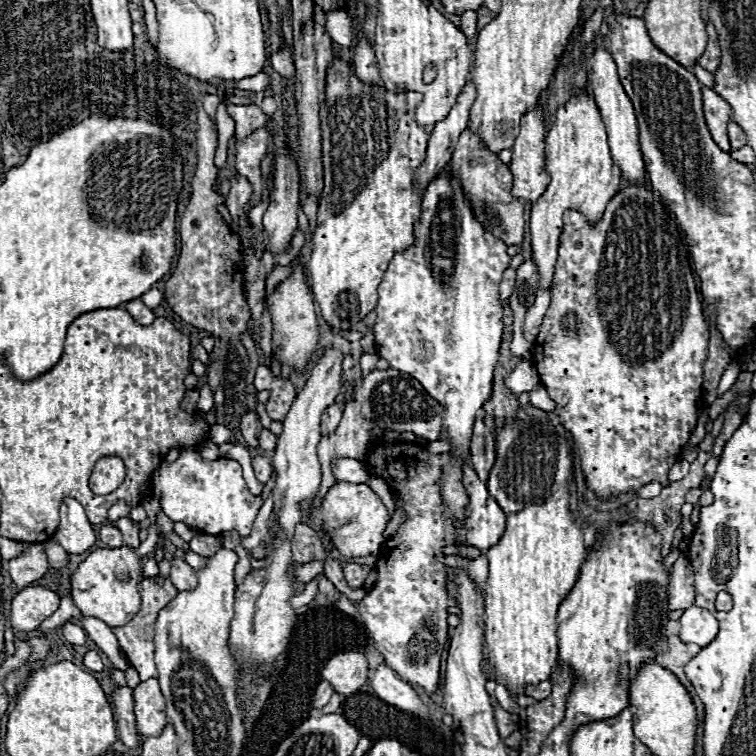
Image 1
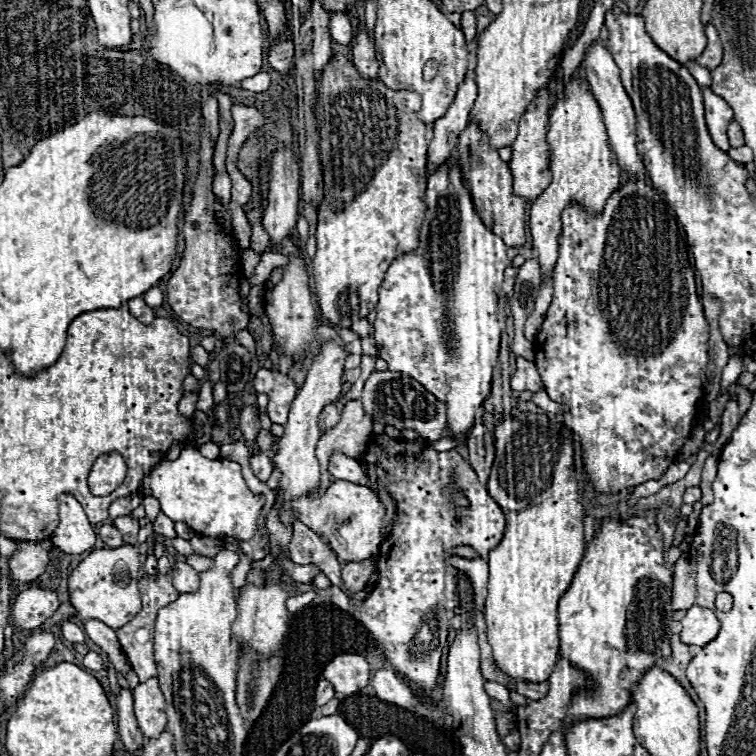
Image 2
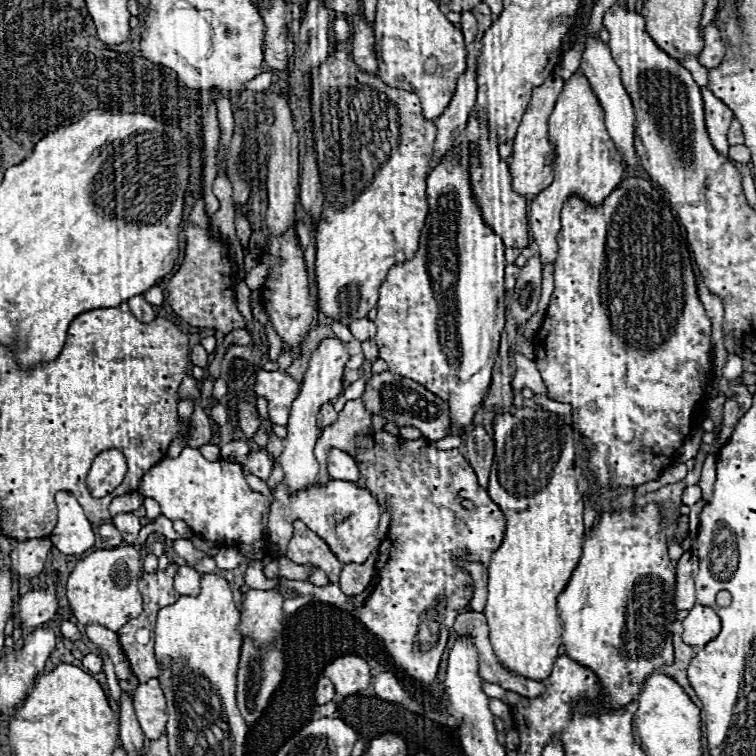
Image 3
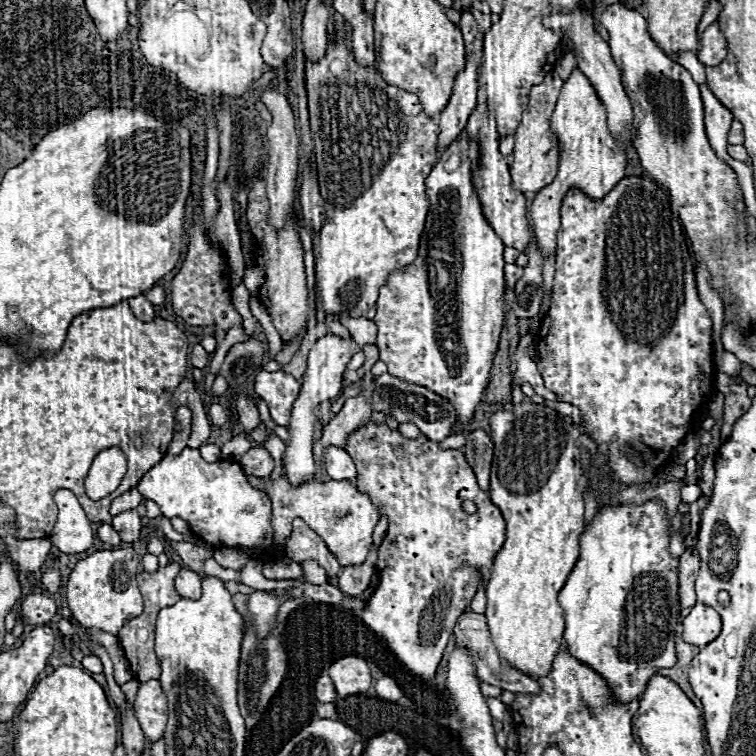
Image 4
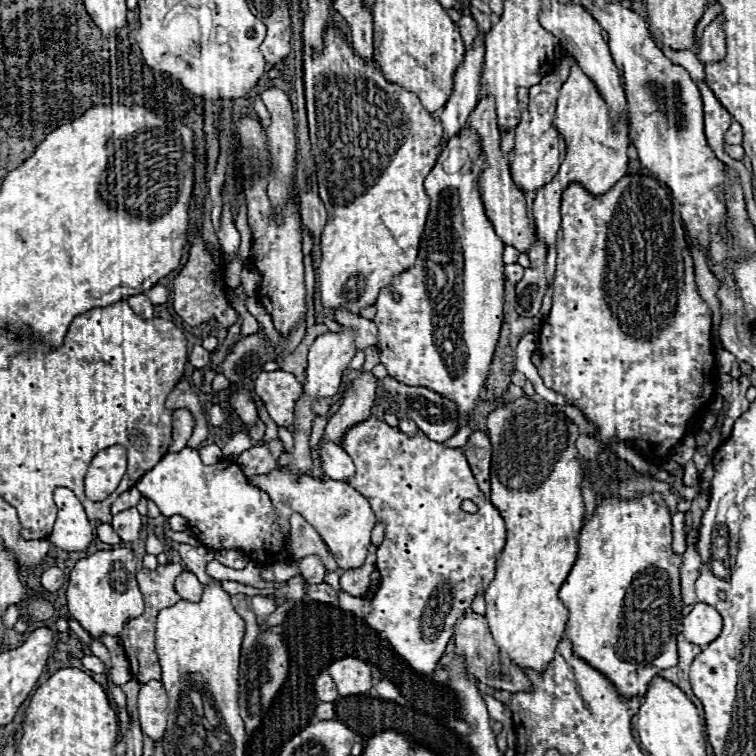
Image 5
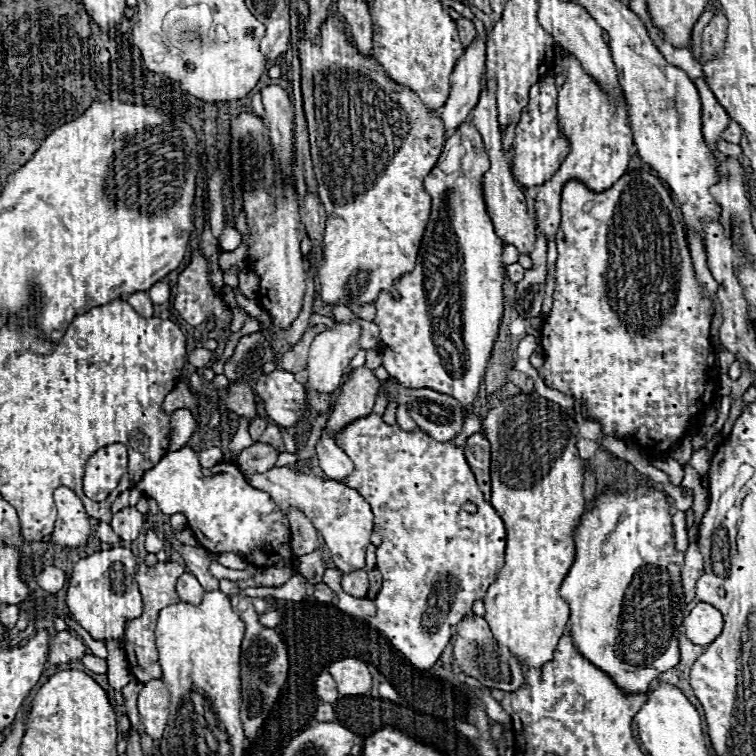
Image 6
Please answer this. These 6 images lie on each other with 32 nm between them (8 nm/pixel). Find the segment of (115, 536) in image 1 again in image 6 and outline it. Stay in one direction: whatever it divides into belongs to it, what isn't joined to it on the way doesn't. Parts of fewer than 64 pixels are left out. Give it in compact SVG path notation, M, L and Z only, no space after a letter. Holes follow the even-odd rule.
M100 522L100 524L96 526L96 536L98 536L102 542L106 542L106 544L116 544L116 542L120 542L120 538L114 534L114 530L110 528L110 524L104 524L104 522Z

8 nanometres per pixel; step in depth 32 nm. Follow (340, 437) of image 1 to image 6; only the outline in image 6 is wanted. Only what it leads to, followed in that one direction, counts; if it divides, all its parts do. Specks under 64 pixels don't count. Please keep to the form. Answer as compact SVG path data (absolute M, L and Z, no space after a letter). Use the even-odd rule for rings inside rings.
M366 366L354 370L354 374L342 386L340 396L336 400L336 408L328 418L328 436L336 438L338 432L344 430L348 424L360 420L362 416L368 416L376 402L378 388L380 380L374 376L372 370L368 370Z

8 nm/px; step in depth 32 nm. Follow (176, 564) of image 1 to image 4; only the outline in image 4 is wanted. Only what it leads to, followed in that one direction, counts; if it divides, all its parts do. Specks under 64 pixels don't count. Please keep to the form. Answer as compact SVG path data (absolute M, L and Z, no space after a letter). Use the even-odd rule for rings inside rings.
M182 568L174 580L176 584L176 590L180 596L184 598L198 598L200 592L202 592L202 586L200 586L200 576L190 570L190 568Z

